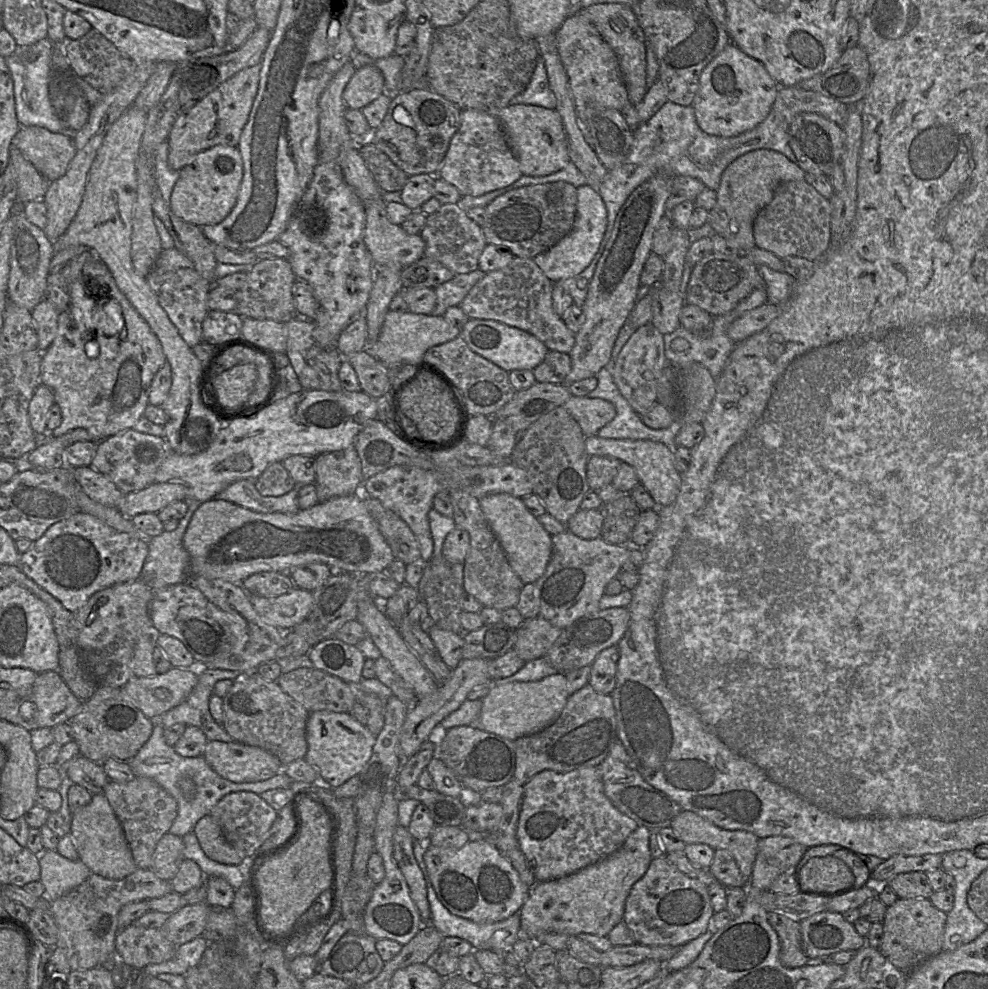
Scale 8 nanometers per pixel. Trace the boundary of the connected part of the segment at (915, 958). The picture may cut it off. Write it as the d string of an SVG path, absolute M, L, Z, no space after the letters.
M898 898L886 910L879 951L897 969L909 973L922 962L943 951L946 916L947 913L937 909L929 899Z

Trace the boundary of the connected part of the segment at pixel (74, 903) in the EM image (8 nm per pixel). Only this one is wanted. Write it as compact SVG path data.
M137 868L119 880L104 878L91 873L77 887L50 903L50 913L58 927L55 947L65 949L72 971L102 967L117 957L115 940L119 932L118 914L129 903L157 899L172 892L171 881L158 878L151 869Z

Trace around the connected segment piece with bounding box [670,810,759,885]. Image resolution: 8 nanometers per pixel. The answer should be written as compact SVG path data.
M682 810L670 825L686 844L707 844L714 850L728 851L735 859L744 883L749 883L758 854L759 838L751 832L725 830L691 811Z

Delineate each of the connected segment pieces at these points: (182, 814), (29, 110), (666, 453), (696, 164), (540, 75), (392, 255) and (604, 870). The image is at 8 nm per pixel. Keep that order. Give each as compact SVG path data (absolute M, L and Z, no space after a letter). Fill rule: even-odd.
M159 721L154 722L153 731L148 741L139 749L134 757L128 761L135 776L147 777L157 782L164 788L177 803L177 816L174 819L169 832L180 837L192 832L196 823L204 816L210 815L213 807L225 795L235 792L252 792L261 794L265 791L277 788L290 788L294 781L284 772L280 772L270 779L235 783L222 778L207 763L203 756L183 757L173 747L167 745L164 739L164 727ZM183 777L190 777L195 782L195 794L193 798L186 798L179 787L179 781Z
M45 47L39 57L32 62L26 62L20 55L20 48L5 58L12 80L15 100L16 117L21 126L44 127L55 133L73 136L65 121L53 109L49 97L49 84L51 80L51 59L55 48Z
M591 436L585 438L588 456L614 457L631 465L642 484L653 498L656 507L670 505L677 497L681 487L681 474L673 462L672 448L650 440L626 440Z
M797 85L779 86L770 112L762 122L737 136L722 137L709 135L700 129L692 105L681 106L667 100L649 120L640 123L634 130L629 155L621 165L607 171L605 179L597 188L607 209L607 227L600 247L585 270L573 277L558 281L571 295L573 303L582 308L597 263L612 234L618 212L636 187L656 174L663 174L670 177L691 176L700 180L706 187L717 190L726 167L739 156L757 149L775 150L790 161L798 163L789 145L788 131L795 117L803 112L820 114L843 127L848 117L849 105Z
M537 61L531 80L525 90L510 100L510 105L530 104L555 109L556 98L550 89L545 62Z
M382 197L365 204L364 242L375 266L406 267L424 255L425 242L420 234L410 235L401 225L392 223Z
M638 826L614 853L570 875L538 882L529 888L520 914L521 936L533 939L545 932L577 936L580 933L607 937L623 921L625 902L632 886L643 877L653 859L649 849L650 830Z

